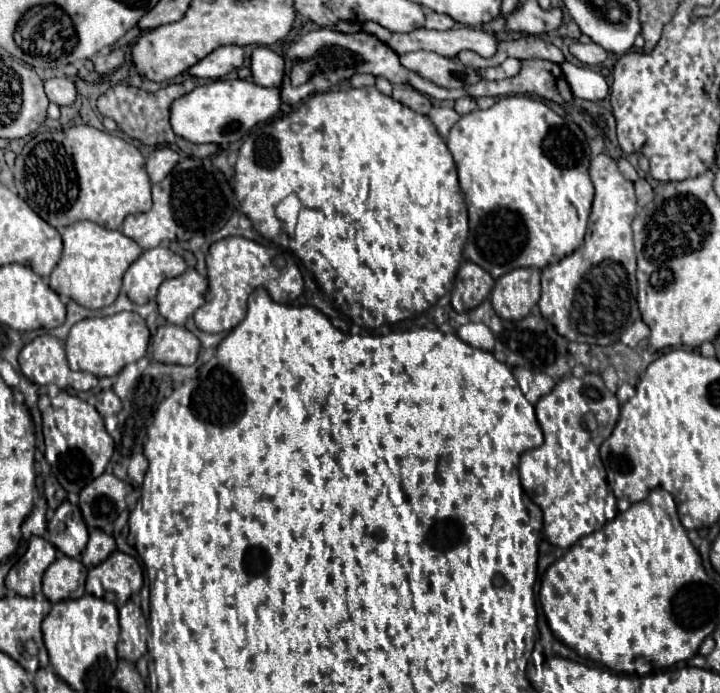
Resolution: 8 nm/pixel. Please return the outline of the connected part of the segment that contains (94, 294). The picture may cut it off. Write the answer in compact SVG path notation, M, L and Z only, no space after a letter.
M77 221L61 228L59 233L63 241L63 257L51 273L53 291L67 295L89 309L111 305L121 291L123 273L143 253L143 249L121 231L101 227L93 221Z

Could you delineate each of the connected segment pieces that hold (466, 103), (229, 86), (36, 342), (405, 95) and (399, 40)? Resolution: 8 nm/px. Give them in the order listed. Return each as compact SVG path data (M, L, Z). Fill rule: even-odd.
M465 95L465 97L461 97L461 99L455 101L455 111L457 111L459 115L467 115L467 113L471 113L471 111L475 111L475 109L477 109L477 103L475 103L475 99L469 97L469 95Z
M215 79L171 103L171 127L175 135L191 143L229 145L239 141L253 125L273 117L279 111L279 105L277 87L267 89L245 79Z
M39 335L27 343L19 353L19 367L37 385L55 383L59 389L71 387L75 391L89 391L97 385L95 375L69 369L63 343L53 335Z
M393 85L393 99L397 99L399 103L411 107L413 111L417 113L423 113L427 115L431 111L431 99L419 91L415 91L413 87L409 85Z
M421 27L411 33L393 33L387 45L399 55L425 49L443 57L455 57L459 51L471 49L481 57L491 57L497 49L497 39L491 33L483 33L473 27L457 27L449 31L431 31Z

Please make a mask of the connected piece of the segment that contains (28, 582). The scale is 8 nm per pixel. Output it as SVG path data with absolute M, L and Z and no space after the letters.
M31 537L25 555L11 567L5 585L23 597L37 597L41 593L41 579L45 569L55 561L55 547L43 537Z

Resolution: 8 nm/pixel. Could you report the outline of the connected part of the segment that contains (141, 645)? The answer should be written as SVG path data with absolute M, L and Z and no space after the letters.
M127 601L119 609L119 623L121 623L121 637L117 643L117 655L127 661L137 661L147 651L145 633L148 622L140 607L133 601Z

